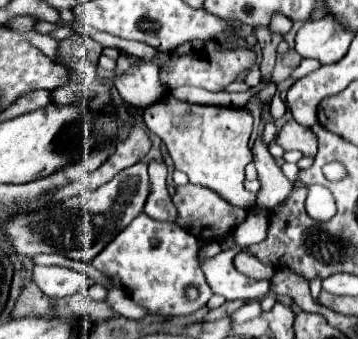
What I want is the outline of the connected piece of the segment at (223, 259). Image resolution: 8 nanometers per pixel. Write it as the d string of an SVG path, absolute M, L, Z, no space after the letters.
M237 248L219 252L213 258L203 258L197 254L197 262L207 278L211 290L225 300L257 300L269 294L269 280L253 280L243 276L233 266L233 256Z

